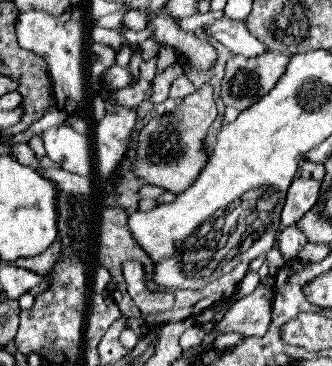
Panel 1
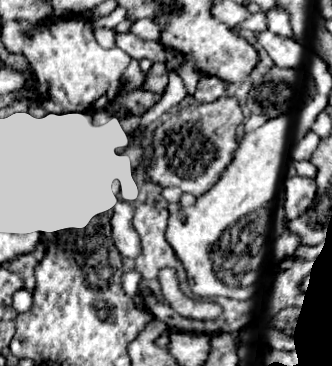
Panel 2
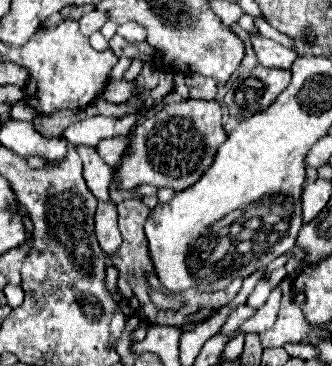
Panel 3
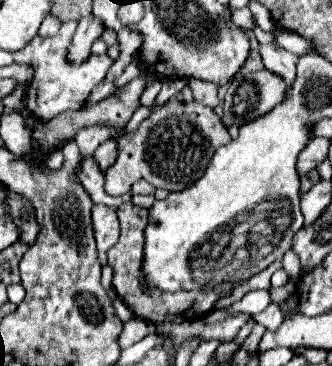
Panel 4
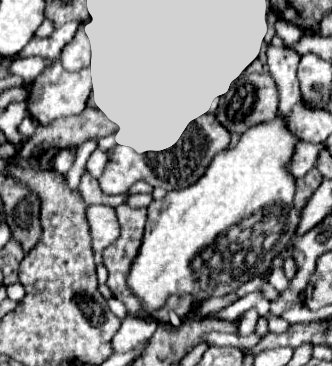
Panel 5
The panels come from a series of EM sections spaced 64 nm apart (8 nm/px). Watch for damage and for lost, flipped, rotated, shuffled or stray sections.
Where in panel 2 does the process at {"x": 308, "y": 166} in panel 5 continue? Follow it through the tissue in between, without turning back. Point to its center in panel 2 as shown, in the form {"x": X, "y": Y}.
{"x": 307, "y": 146}

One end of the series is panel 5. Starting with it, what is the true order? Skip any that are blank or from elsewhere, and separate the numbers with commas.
5, 4, 3, 2, 1

